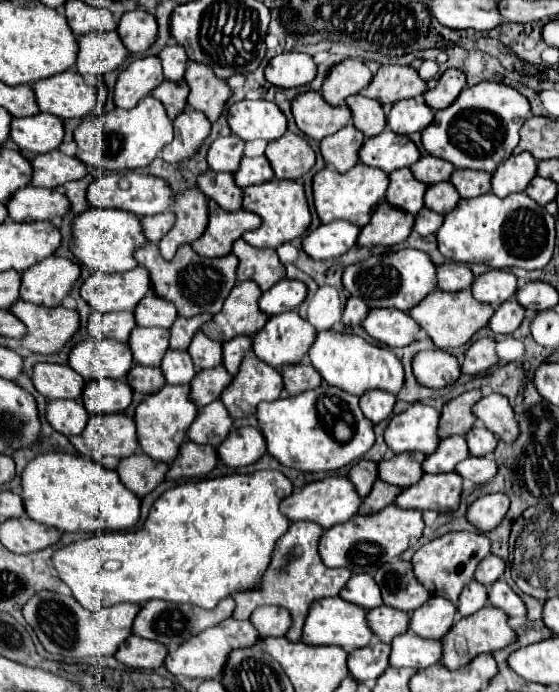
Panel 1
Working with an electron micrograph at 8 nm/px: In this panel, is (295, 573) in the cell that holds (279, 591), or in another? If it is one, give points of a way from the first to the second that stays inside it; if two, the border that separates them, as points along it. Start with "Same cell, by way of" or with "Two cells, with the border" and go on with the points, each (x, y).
Same cell, by way of (289, 581)

